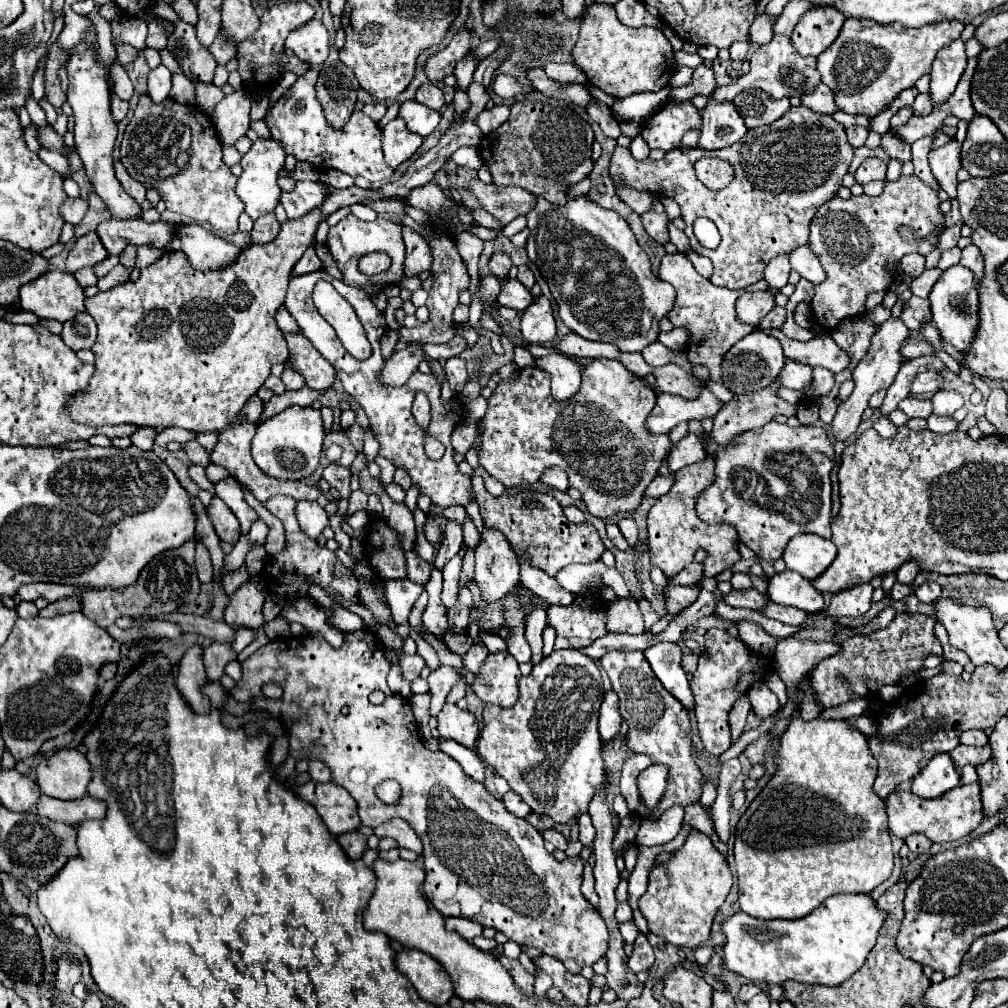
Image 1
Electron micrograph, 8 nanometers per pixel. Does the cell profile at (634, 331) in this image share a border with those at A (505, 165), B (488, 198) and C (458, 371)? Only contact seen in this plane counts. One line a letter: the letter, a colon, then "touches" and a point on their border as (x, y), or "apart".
A: touches (552, 203)
B: touches (533, 206)
C: apart

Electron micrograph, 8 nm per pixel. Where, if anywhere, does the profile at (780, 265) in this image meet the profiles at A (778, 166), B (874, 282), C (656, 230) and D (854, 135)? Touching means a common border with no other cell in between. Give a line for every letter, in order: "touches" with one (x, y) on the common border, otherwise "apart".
A: touches (772, 259)
B: apart
C: apart
D: apart

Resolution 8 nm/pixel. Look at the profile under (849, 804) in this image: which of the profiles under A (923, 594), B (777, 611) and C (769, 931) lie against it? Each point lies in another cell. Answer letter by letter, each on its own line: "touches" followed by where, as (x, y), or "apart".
A: apart
B: apart
C: touches (804, 915)

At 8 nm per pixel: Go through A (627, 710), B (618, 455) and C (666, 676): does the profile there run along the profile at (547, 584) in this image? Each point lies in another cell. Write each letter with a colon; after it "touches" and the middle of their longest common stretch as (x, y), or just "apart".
A: apart
B: apart
C: apart

